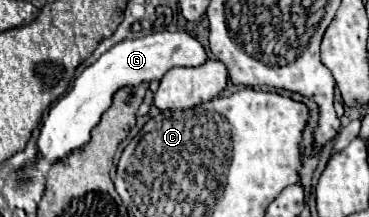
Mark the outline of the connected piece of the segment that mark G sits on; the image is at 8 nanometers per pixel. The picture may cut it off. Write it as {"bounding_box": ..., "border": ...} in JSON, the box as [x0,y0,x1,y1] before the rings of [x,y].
{"bounding_box":[35,31,209,169],"border":[[[159,31],[139,39],[125,39],[113,45],[93,65],[85,67],[85,71],[73,81],[69,93],[65,93],[51,105],[35,141],[37,169],[47,169],[63,161],[75,149],[83,147],[91,137],[91,129],[99,123],[101,113],[109,109],[113,93],[121,87],[141,85],[143,81],[151,79],[161,81],[163,75],[173,67],[201,67],[207,63],[207,59],[209,57],[205,47],[185,31]]]}

